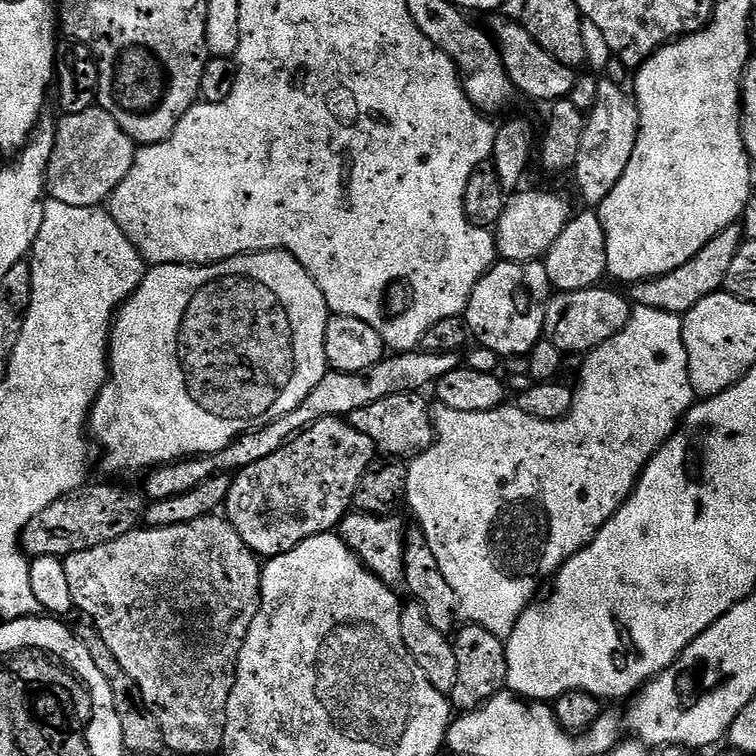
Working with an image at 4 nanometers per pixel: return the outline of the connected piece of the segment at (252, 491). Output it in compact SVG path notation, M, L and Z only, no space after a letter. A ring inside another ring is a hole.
M338 416L319 420L295 436L282 450L270 454L270 458L262 458L262 462L254 462L254 466L246 466L235 473L226 505L226 519L257 556L271 558L286 554L306 542L306 538L339 529L353 507L362 478L373 467L375 456L378 456L376 443L355 423Z

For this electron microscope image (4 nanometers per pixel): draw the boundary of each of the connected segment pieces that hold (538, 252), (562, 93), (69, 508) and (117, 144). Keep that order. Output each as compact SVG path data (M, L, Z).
M519 192L509 199L502 218L494 225L496 247L505 260L539 261L557 242L564 227L573 218L574 209L556 192Z
M500 14L493 15L491 20L491 35L504 57L508 76L519 91L521 88L532 100L548 100L547 102L566 100L571 97L578 87L577 69L568 68L562 62L558 62L558 58L551 56L540 45L539 35L527 23L524 25L516 20L503 20Z
M89 482L78 491L58 498L58 502L50 502L38 518L31 520L24 528L22 547L32 558L63 558L82 550L94 550L94 546L102 546L102 542L114 542L114 538L122 538L122 534L130 534L141 527L146 516L146 496L140 492L119 488L116 484Z
M103 106L72 112L69 117L58 128L58 144L61 149L65 148L65 152L57 150L52 153L52 161L48 163L46 192L51 199L66 202L66 206L94 208L103 205L118 182L130 174L138 145Z

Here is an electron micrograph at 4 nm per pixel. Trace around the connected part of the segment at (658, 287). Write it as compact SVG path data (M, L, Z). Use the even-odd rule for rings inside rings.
M735 227L725 228L694 259L686 261L664 276L655 276L652 280L640 280L636 284L627 285L626 295L633 305L654 310L664 309L668 313L682 316L693 309L698 302L723 287L726 274L729 273L730 265L741 243L741 233Z

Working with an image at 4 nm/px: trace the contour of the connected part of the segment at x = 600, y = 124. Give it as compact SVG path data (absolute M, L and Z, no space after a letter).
M603 79L597 83L597 90L602 91L603 101L595 103L588 114L574 169L580 192L588 203L585 205L592 208L603 204L605 198L621 181L622 174L626 172L626 166L633 157L640 132L640 108L629 91L627 93L612 80Z

